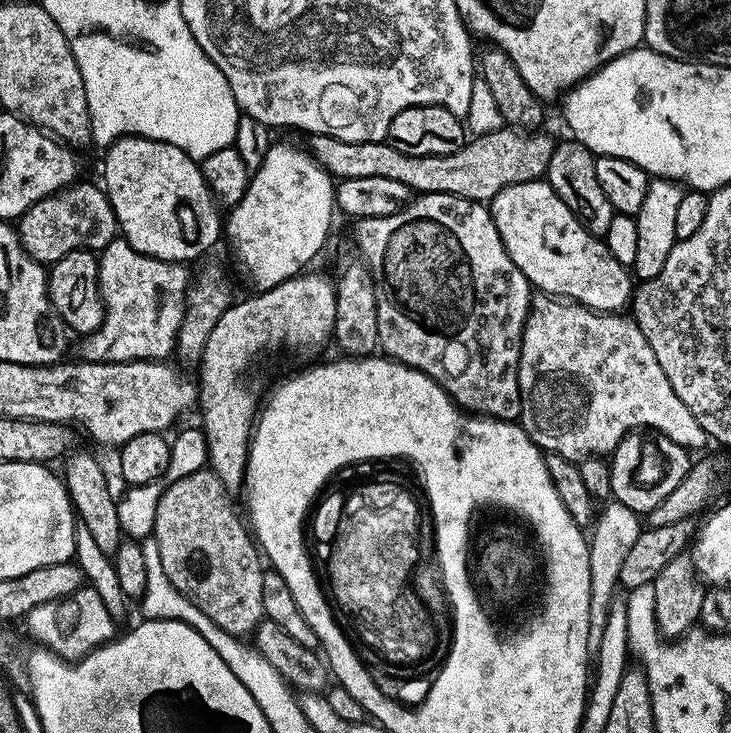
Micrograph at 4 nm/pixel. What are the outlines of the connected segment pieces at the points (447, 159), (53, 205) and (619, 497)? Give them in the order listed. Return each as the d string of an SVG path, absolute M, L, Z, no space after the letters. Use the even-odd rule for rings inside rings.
M502 126L497 132L491 132L485 136L477 136L469 139L457 152L451 152L448 156L411 156L402 154L392 147L391 143L366 142L365 144L351 144L336 140L333 136L316 136L313 139L311 151L314 153L316 163L333 178L341 181L360 178L390 178L394 182L402 182L413 193L441 192L442 194L454 194L467 200L477 202L491 201L503 188L511 184L521 184L531 180L539 180L547 173L550 166L552 151L557 146L555 139L544 133L544 130L517 130Z
M80 184L69 187L63 194L45 196L37 200L18 220L18 235L24 251L39 264L51 266L66 254L77 251L83 240L92 236L91 247L100 250L113 239L118 225L112 213L112 203L103 187ZM65 195L65 196L64 196ZM113 231L113 232L112 232ZM96 247L96 248L95 248Z
M637 430L622 438L622 442L610 454L611 499L622 506L630 506L637 514L647 514L674 491L674 486L686 478L690 467L689 449L670 442L660 432Z

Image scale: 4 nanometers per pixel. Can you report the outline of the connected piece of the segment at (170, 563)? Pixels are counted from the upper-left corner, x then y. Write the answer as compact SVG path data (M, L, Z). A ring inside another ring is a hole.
M210 470L182 477L161 494L157 504L154 539L158 546L158 558L168 581L219 628L226 630L231 636L244 638L247 637L246 634L251 635L255 631L264 616L262 578L265 571L259 549L241 513L240 516L236 513L230 499L232 498L224 483Z

